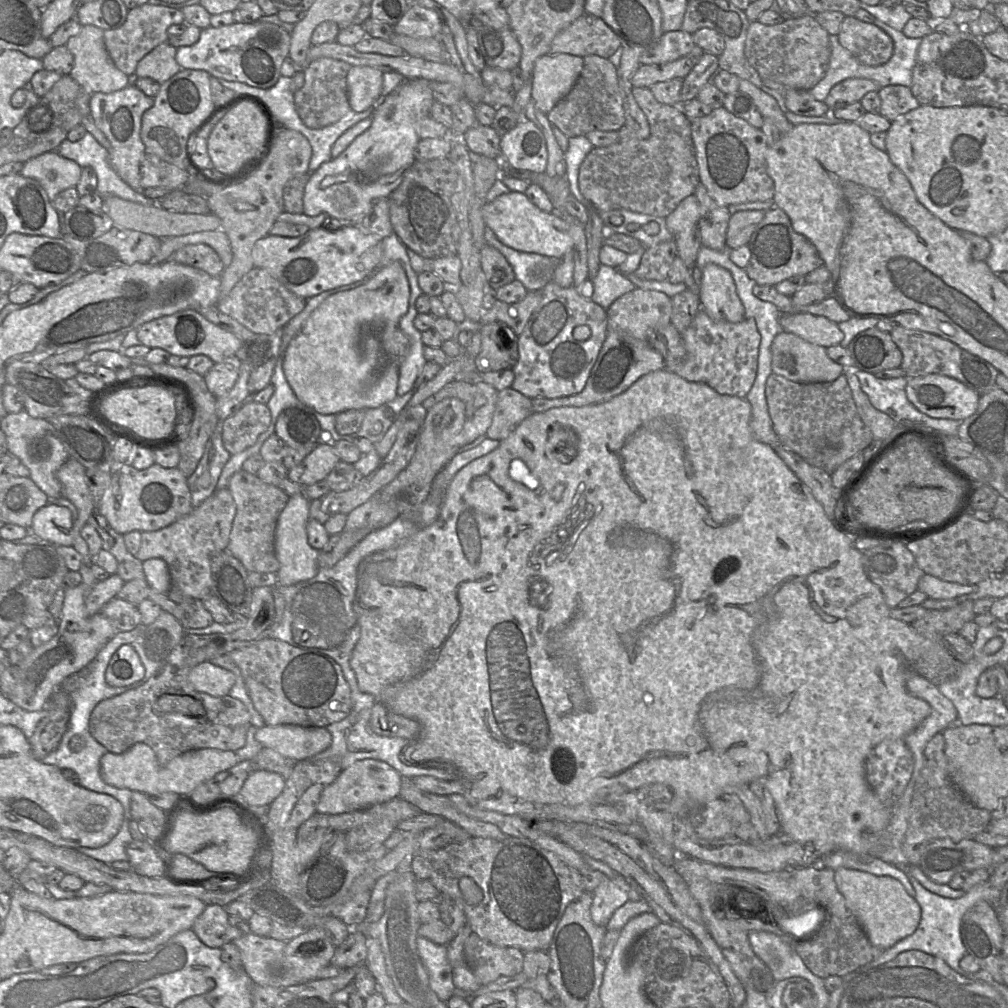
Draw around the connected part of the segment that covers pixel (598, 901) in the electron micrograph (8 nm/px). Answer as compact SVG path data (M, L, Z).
M607 877L593 891L590 913L593 922L606 927L613 913L629 900L629 895Z

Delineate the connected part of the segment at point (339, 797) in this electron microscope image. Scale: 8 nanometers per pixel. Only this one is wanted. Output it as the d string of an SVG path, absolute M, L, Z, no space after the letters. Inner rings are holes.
M375 759L358 760L341 770L333 783L321 792L317 804L320 814L341 814L388 802L399 796L402 776L390 765Z

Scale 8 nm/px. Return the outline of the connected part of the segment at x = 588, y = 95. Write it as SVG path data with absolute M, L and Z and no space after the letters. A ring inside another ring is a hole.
M598 55L583 57L583 67L574 86L546 116L568 138L594 131L619 131L625 125L625 118L616 66Z

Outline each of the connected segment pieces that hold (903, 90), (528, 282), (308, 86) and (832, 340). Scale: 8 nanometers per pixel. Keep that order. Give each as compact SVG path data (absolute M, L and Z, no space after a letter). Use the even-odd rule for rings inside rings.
M888 85L880 88L878 94L881 98L879 113L890 121L921 105L907 86Z
M485 226L484 236L488 245L502 253L512 267L516 279L520 281L528 291L542 289L543 285L551 277L551 272L547 270L542 277L533 277L532 268L544 259L551 259L551 257L512 249L500 242L493 231L487 226Z
M328 57L312 61L304 70L304 85L293 93L295 109L303 123L312 129L334 124L350 111L347 74L352 65Z
M811 313L781 314L779 323L783 331L825 348L839 345L844 338L837 323L824 316Z

